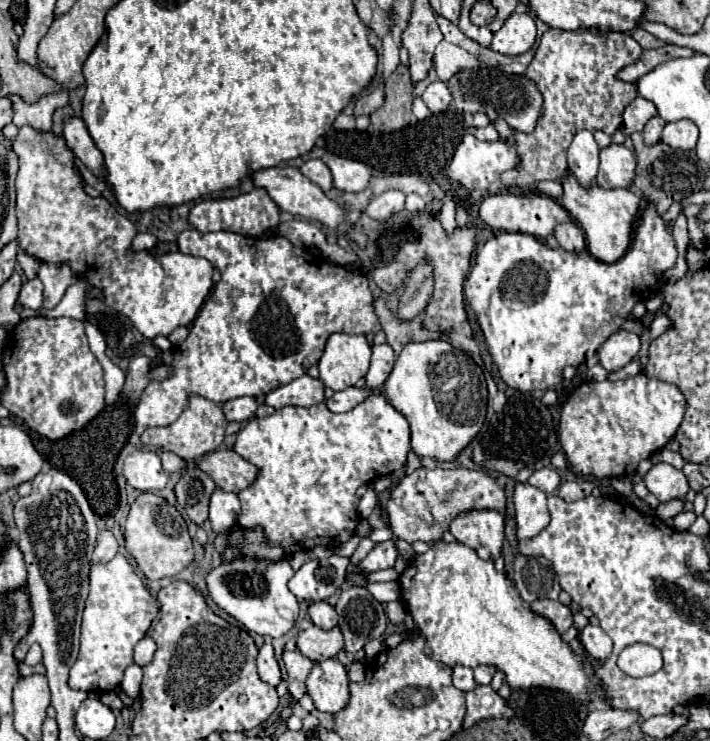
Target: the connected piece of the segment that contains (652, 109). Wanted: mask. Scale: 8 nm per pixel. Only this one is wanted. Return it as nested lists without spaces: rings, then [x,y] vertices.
[[[636,97],[624,111],[624,127],[622,133],[630,135],[634,131],[642,131],[644,125],[648,123],[648,119],[652,119],[656,113],[656,105],[648,99],[640,99]]]

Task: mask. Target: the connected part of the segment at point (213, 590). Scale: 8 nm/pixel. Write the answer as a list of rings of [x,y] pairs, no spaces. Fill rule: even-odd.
[[[236,557],[230,563],[222,561],[220,567],[212,569],[206,577],[210,597],[234,619],[238,619],[248,631],[262,637],[282,637],[286,635],[298,619],[298,601],[288,589],[288,581],[294,575],[288,561],[262,563],[256,559]]]

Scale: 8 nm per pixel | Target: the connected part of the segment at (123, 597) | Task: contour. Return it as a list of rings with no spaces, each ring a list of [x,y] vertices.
[[[116,555],[104,565],[94,563],[90,571],[90,595],[82,617],[80,653],[68,675],[68,685],[86,693],[106,693],[118,689],[124,669],[134,663],[134,645],[146,635],[156,613],[156,599],[148,593],[124,555]]]

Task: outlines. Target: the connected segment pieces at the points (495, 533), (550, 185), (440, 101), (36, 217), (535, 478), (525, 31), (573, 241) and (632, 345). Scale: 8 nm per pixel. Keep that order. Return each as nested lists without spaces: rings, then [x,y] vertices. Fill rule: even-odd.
[[[468,511],[450,523],[450,533],[464,545],[472,547],[480,559],[498,559],[504,545],[504,517],[498,511]]]
[[[540,181],[536,187],[538,187],[540,193],[544,193],[544,195],[548,195],[552,199],[560,199],[562,193],[564,193],[562,187],[560,187],[560,183],[556,183],[556,181]]]
[[[436,79],[436,81],[432,81],[432,83],[426,87],[426,91],[424,91],[424,95],[422,95],[422,101],[428,105],[428,109],[430,109],[432,113],[436,113],[436,111],[444,111],[444,109],[450,107],[452,95],[450,95],[446,83],[440,81],[440,79]]]
[[[22,127],[12,149],[20,165],[16,213],[22,251],[46,263],[70,265],[72,273],[102,289],[106,307],[124,313],[146,339],[170,335],[176,327],[194,321],[212,289],[214,267],[208,259],[180,251],[164,255],[132,251],[136,227],[106,199],[84,193],[82,179],[74,173],[74,153],[62,137]]]
[[[544,467],[544,469],[540,469],[540,471],[534,471],[534,473],[530,475],[528,483],[534,485],[534,487],[538,487],[540,491],[544,491],[546,495],[550,495],[550,493],[554,493],[556,487],[560,485],[560,475],[558,475],[556,469]]]
[[[512,13],[500,31],[496,31],[490,49],[502,55],[522,55],[536,39],[536,23],[530,13]]]
[[[572,221],[572,223],[564,223],[558,225],[554,229],[554,237],[558,239],[560,247],[566,251],[584,251],[586,249],[586,241],[584,241],[584,231]]]
[[[618,331],[610,335],[600,347],[600,365],[606,371],[618,371],[630,363],[640,351],[640,337],[630,331]]]

